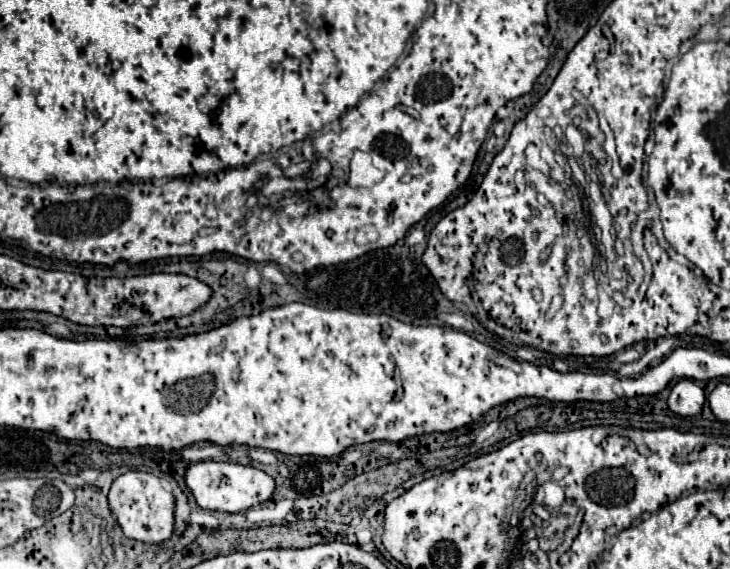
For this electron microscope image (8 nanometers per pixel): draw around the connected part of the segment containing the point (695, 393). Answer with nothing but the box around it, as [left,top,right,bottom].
[668,379,706,417]

